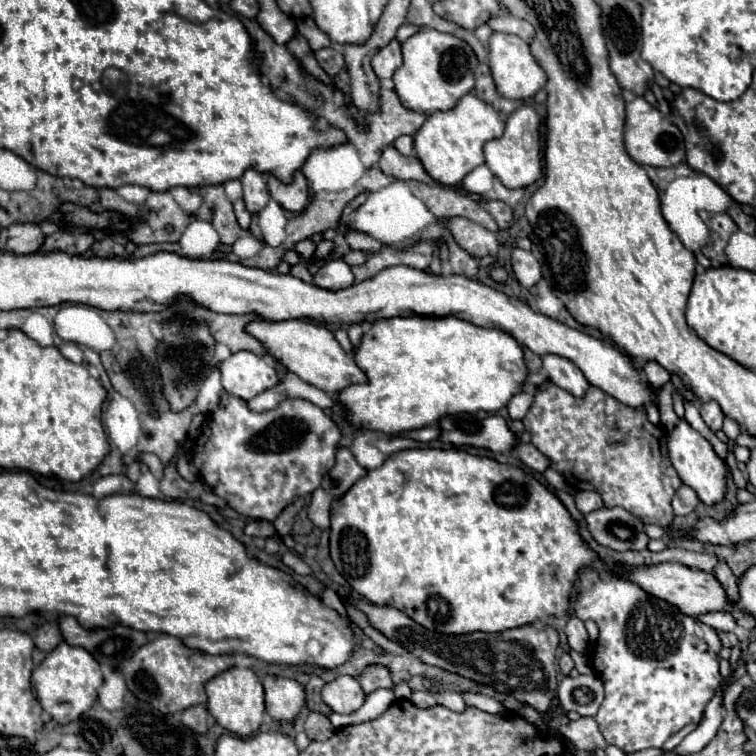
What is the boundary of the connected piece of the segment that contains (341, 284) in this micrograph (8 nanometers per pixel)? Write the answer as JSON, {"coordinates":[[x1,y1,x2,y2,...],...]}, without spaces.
{"coordinates":[[342,259,324,263,318,273,314,275,314,283,328,291,338,291,354,285,354,275,350,271,350,265,346,265]]}

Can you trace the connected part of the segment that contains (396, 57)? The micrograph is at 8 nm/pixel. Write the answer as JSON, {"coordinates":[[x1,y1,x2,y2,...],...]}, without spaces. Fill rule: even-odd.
{"coordinates":[[394,39,390,41,384,49,380,49,374,57,372,57,372,69,378,75,378,79,386,79,392,77,394,71,402,65,402,51,400,51,400,43]]}

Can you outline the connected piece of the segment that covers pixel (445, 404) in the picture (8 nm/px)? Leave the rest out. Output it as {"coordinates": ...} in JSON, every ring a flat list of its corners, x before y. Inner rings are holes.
{"coordinates":[[412,315,412,317,378,319,378,321,372,323,370,331,362,337,362,343,360,343,360,347,356,349,354,361,356,361,358,367,368,375,370,383,346,387,346,389,338,395,338,397,340,397,340,405,344,407,346,417,348,417,348,421,350,421,354,427,370,429,370,431,380,431,380,433,386,433,386,435,402,433,402,431,410,431,410,429,418,429,418,427,426,427,426,425,434,425,434,423,436,423,440,417,444,417,444,415,476,413,476,411,496,413,496,411,500,411,502,407,508,405,510,397,514,397,516,393,526,391,524,381,526,381,526,377,528,377,528,369,526,369,526,363,524,363,524,347,522,347,512,335,508,335,508,333,504,333,504,331,498,331,498,329,484,329,484,327,472,325,472,323,464,321,464,319,458,319,458,317,424,317,424,315]]}

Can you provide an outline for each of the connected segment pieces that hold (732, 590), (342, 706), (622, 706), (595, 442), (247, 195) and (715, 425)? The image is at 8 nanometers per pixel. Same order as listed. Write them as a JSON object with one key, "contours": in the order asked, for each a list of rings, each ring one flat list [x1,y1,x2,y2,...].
{"contours":[[[718,561,718,565,714,567,714,575,716,575,716,579,722,583,722,587,726,589,728,597,730,597,730,599,738,599,738,585,736,585,738,577,730,571,730,567,726,567,726,563]],[[342,675,322,687,322,701,334,713,352,713,362,707,364,691,354,677]],[[604,575,590,589,578,589,574,611,580,619,592,619,600,629,598,641,590,649,588,659,596,675,602,679,606,691,606,697,596,713,596,721,606,743,616,745,624,753,650,747,660,749,664,741,678,733,684,725,700,721,706,703,712,699,722,681,718,671,718,653,722,649,722,641,712,627,690,615,684,615,668,601,646,593,630,579,612,575]],[[544,381,536,387,534,401,522,423,532,435,532,445,550,459,550,467,558,471,574,491,596,491,606,507,624,507,644,523,660,527,668,527,672,523,674,513,670,501,682,485,682,479,666,455,666,431,662,431,662,427,654,427,646,419,644,407,628,407,594,385,588,387,584,397,574,397,552,381]],[[248,169,242,175,242,189,244,189,244,203,250,213,258,213,270,201,270,193,266,187,266,177,254,169]],[[714,401,702,403,702,405,700,405,700,415,702,415,704,423,706,423,712,431,720,431,720,429,722,429,724,413,722,413,722,409,718,407,718,403,714,403]]]}

